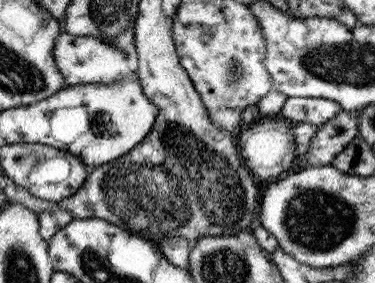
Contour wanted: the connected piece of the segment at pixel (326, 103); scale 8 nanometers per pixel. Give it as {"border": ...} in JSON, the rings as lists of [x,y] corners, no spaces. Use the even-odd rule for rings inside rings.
{"border":[[[289,96],[278,112],[285,121],[319,127],[333,119],[340,110],[339,104],[329,99]]]}

